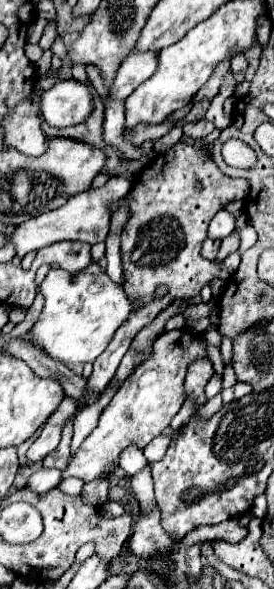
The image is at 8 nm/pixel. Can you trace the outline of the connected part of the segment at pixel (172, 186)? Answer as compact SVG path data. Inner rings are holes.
M179 141L173 149L169 149L163 155L157 155L157 159L151 163L149 169L145 169L131 191L131 199L129 199L129 209L131 209L131 217L127 221L127 225L123 227L121 233L121 257L123 257L123 269L125 269L125 293L129 295L129 299L139 301L141 305L137 307L137 311L133 311L133 315L129 315L129 319L117 329L117 335L113 335L113 343L109 343L109 347L105 349L105 355L99 355L93 363L93 375L89 377L89 391L93 393L101 393L105 391L105 387L109 385L109 381L113 379L123 355L127 353L133 337L145 327L149 325L163 309L167 309L171 303L181 301L181 299L191 299L195 295L199 295L199 291L215 277L221 279L231 279L233 273L239 267L239 253L231 253L221 265L217 265L215 261L207 261L201 257L201 243L207 237L207 225L213 219L213 215L225 207L231 201L241 201L249 195L249 181L247 179L231 179L227 177L223 171L219 171L219 167L205 155L205 151L201 147L193 147L187 145L185 141ZM161 285L169 287L169 295L163 297L161 301L153 299L153 291Z

